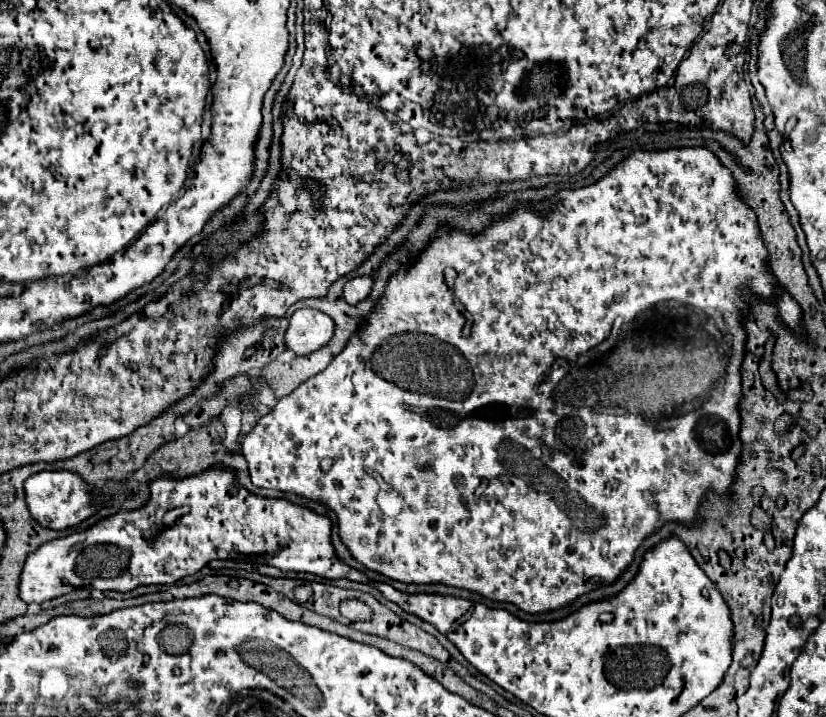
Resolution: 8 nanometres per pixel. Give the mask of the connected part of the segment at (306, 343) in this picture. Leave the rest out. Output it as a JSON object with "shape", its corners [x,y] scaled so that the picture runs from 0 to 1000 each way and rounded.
{"shape":[[[367,430],[350,444],[345,480],[360,497],[369,497],[393,483],[403,469],[403,446],[386,432]]]}

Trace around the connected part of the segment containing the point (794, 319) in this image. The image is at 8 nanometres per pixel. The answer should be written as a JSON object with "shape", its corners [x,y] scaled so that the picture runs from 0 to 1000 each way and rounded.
{"shape":[[[948,410],[943,416],[943,432],[946,432],[946,446],[953,452],[953,455],[967,455],[970,449],[970,430],[965,427],[965,421],[955,413],[955,410]]]}

